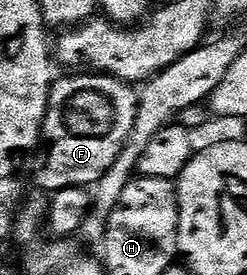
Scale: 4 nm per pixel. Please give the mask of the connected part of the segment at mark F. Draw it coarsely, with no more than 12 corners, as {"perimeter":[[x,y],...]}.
{"perimeter":[[102,73],[53,80],[34,154],[48,195],[95,186],[138,93]]}

